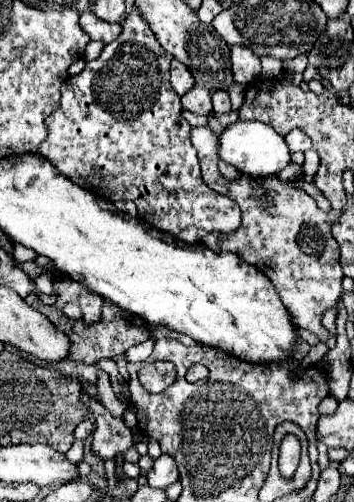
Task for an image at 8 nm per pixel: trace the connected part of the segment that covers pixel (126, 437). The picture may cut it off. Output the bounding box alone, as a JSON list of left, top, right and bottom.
[82,393,134,459]

